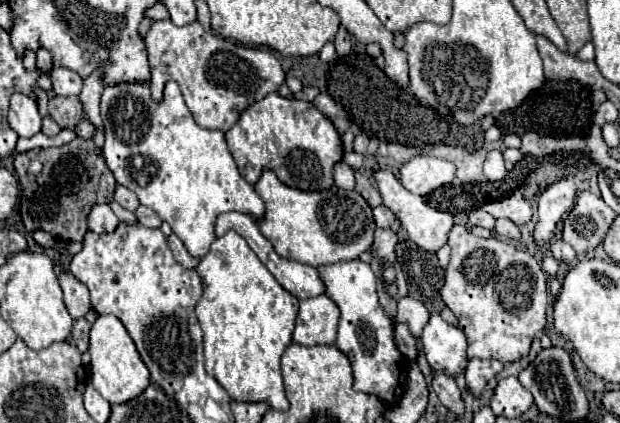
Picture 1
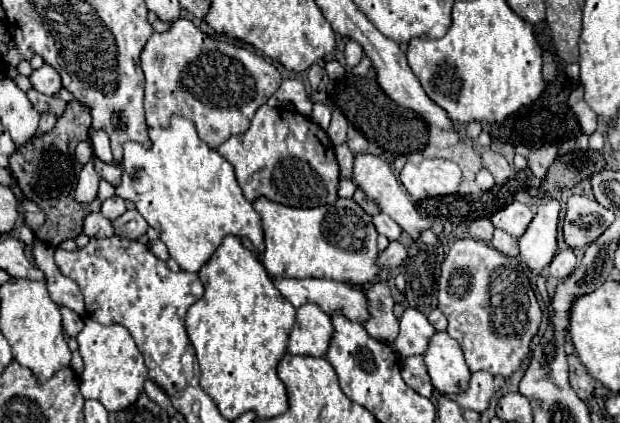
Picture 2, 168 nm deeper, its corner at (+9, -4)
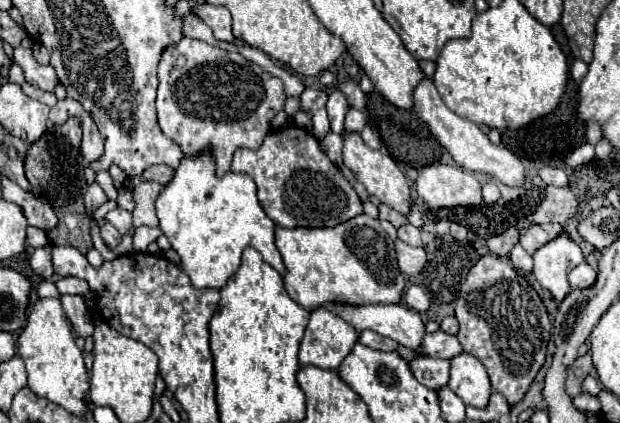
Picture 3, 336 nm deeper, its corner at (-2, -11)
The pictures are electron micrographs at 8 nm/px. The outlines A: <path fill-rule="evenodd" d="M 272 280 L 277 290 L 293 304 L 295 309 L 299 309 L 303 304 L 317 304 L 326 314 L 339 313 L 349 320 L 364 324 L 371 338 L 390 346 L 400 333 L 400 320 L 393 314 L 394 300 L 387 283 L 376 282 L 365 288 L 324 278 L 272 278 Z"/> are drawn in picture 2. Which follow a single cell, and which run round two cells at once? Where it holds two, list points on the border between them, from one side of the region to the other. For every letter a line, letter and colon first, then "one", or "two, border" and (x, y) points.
A: two, border (367, 288), (365, 295), (371, 317), (363, 323)

